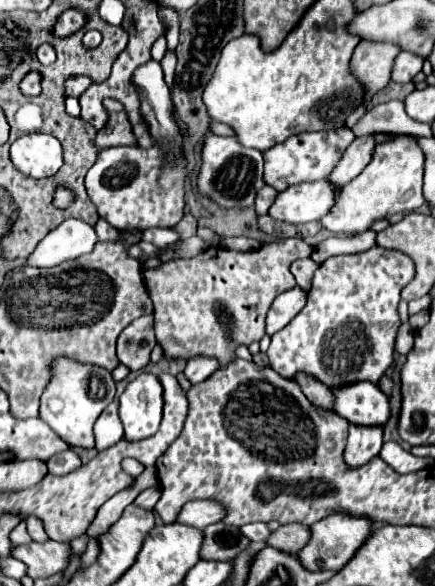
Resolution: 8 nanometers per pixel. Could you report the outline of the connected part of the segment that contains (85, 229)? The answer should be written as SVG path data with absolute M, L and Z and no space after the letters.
M66 219L54 231L50 231L28 257L28 265L50 268L64 261L86 255L94 249L98 235L92 225L80 219Z

